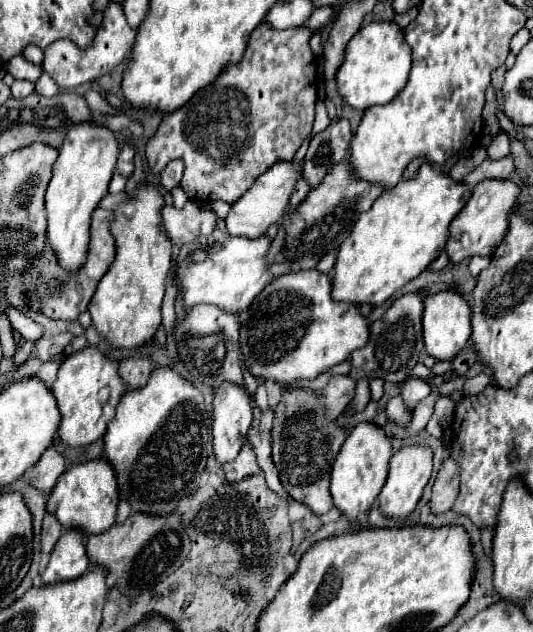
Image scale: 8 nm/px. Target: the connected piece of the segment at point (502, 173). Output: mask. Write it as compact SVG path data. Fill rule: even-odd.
M505 157L501 161L485 159L473 173L465 175L461 179L461 183L475 187L479 181L485 181L485 179L509 179L511 173L513 173L513 159L511 157Z

